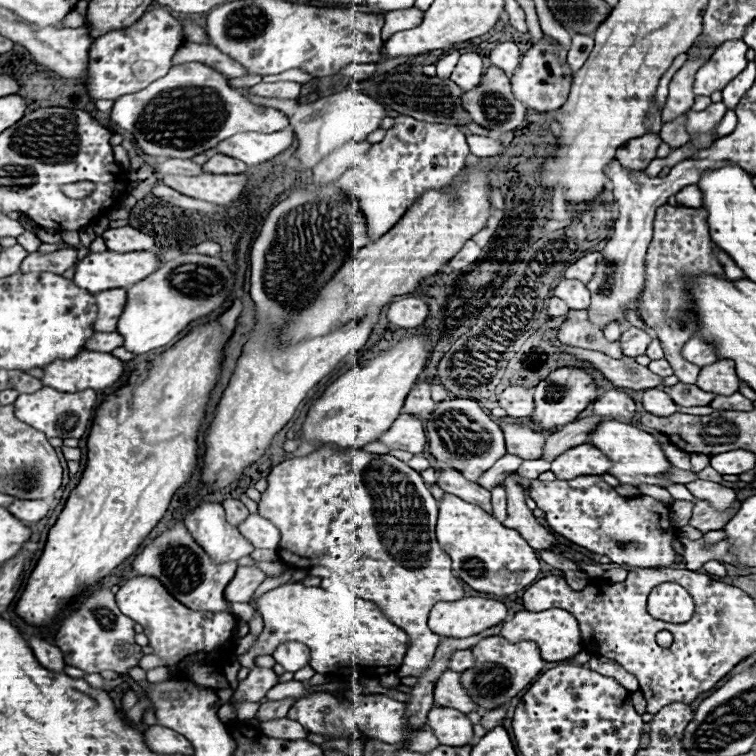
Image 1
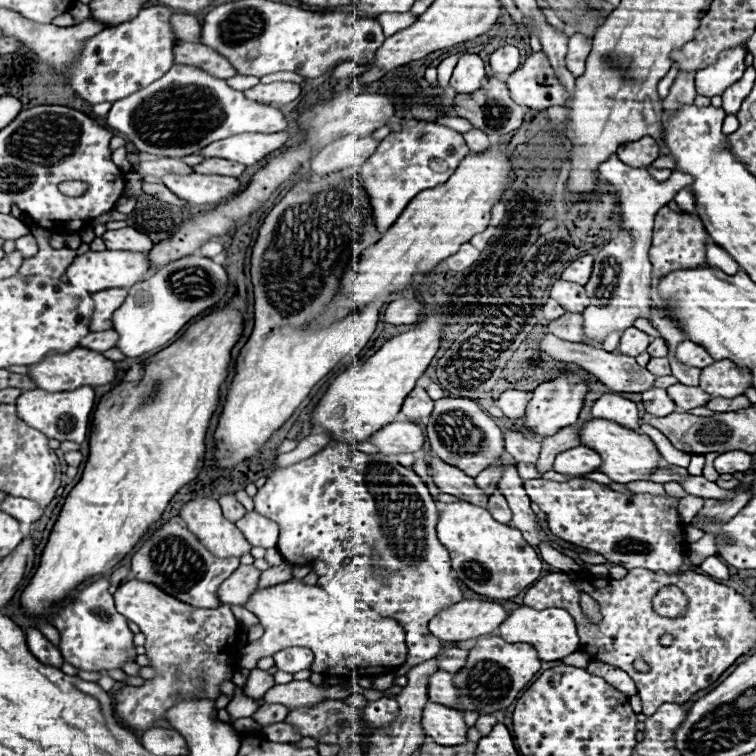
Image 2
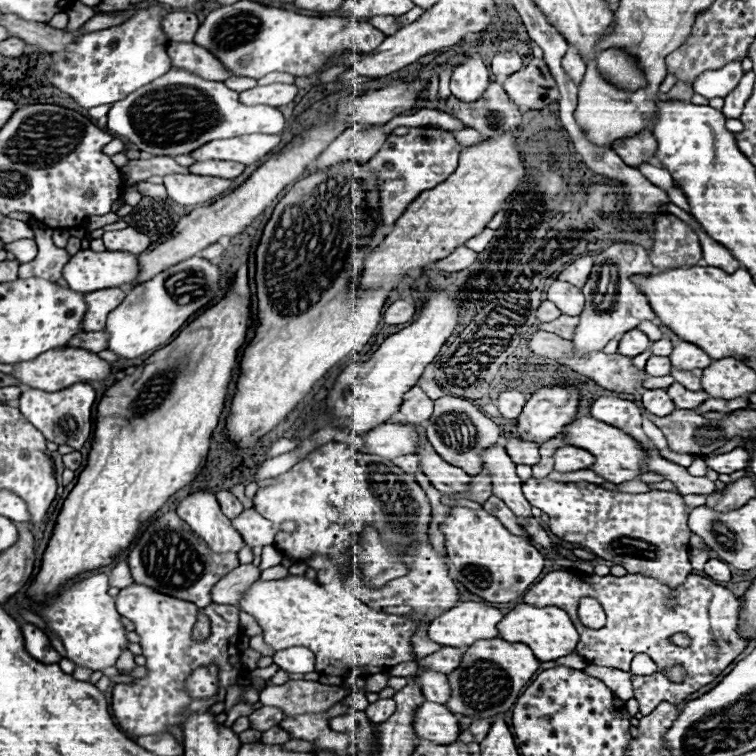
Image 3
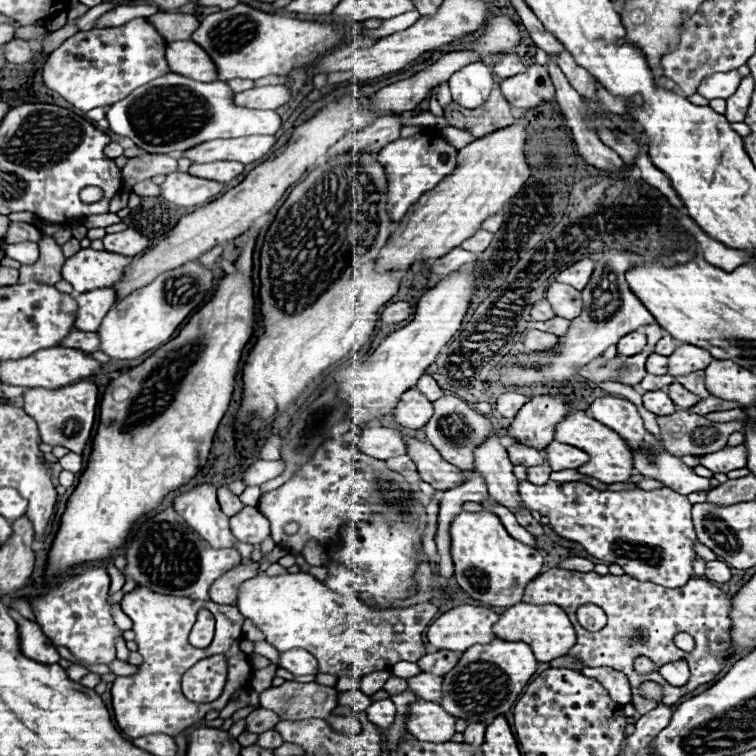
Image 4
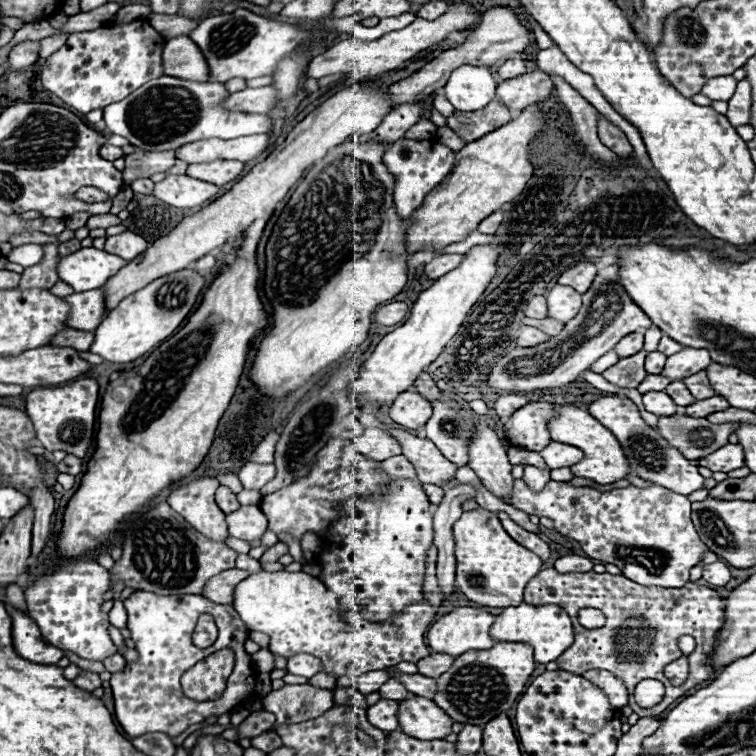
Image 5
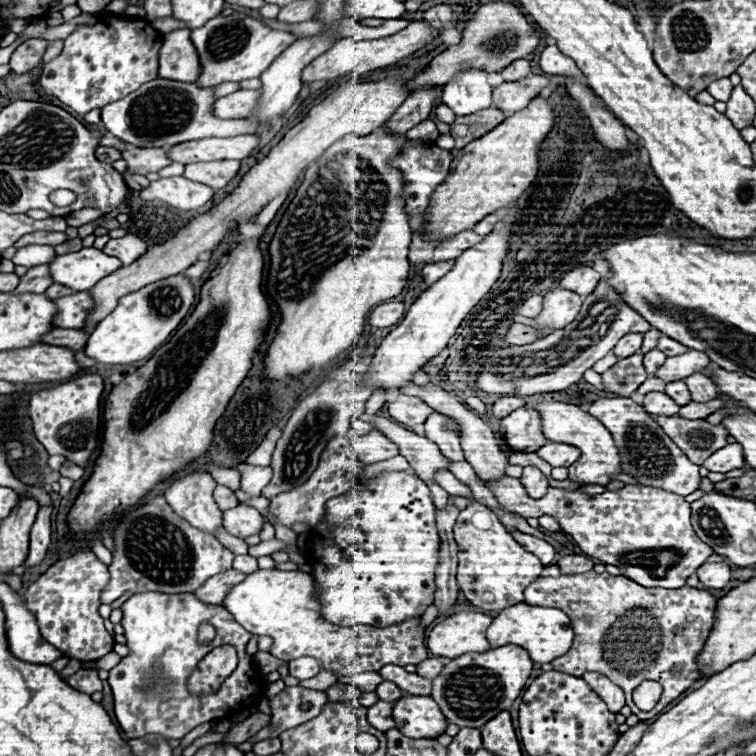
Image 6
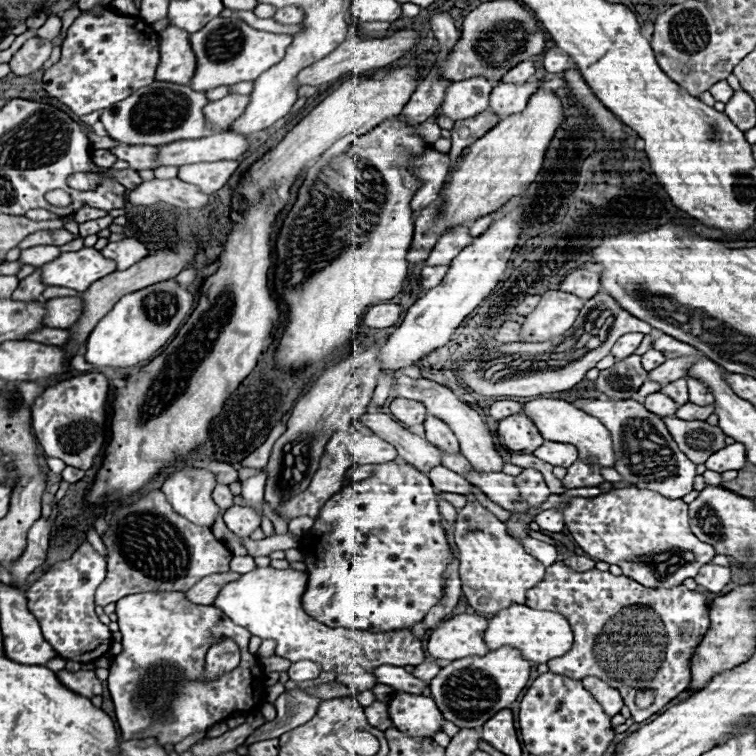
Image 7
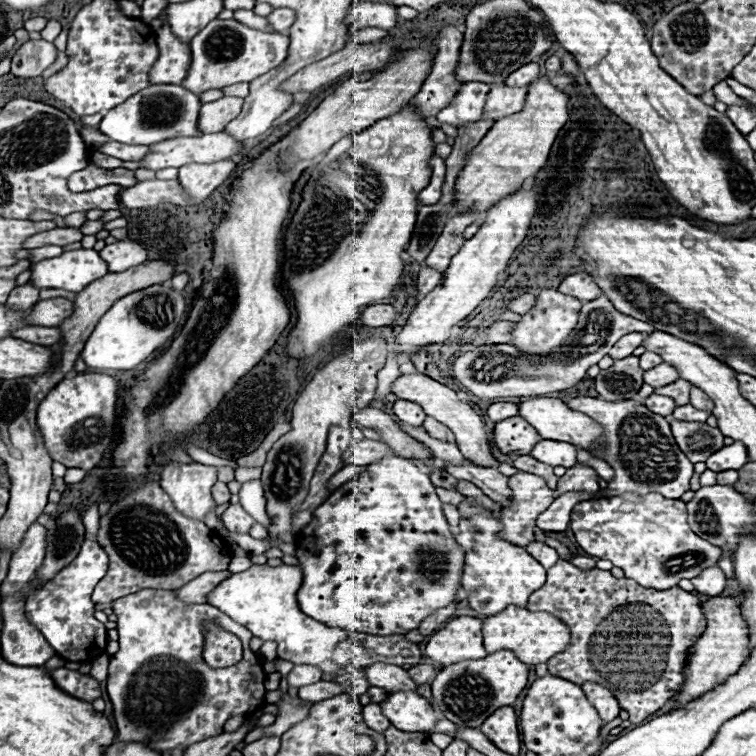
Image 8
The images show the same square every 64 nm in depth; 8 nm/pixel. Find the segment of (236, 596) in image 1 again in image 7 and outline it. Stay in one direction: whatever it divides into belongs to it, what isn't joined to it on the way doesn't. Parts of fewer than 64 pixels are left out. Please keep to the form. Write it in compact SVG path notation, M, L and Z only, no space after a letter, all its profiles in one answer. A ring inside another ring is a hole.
M230 570L220 572L220 574L210 574L210 576L204 576L200 582L196 582L192 588L188 588L184 594L194 604L212 604L220 588L232 580L238 580L238 576L240 574L230 572Z

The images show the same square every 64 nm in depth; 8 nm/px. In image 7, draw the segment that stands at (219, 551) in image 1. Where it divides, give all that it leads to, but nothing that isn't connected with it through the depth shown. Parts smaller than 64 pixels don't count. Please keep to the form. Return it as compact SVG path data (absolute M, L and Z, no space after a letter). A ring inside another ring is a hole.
M188 468L168 474L162 492L174 510L198 526L212 526L218 516L218 506L212 500L216 478L210 470Z

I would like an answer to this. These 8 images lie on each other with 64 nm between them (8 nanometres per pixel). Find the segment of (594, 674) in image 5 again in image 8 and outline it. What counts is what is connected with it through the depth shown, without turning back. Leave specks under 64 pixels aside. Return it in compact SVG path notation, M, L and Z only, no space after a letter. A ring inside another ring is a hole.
M584 682L582 684L582 690L584 690L586 698L592 702L592 706L596 706L600 718L606 724L612 722L620 714L618 700L614 698L614 694L610 690L604 690L600 684L592 684L592 682Z

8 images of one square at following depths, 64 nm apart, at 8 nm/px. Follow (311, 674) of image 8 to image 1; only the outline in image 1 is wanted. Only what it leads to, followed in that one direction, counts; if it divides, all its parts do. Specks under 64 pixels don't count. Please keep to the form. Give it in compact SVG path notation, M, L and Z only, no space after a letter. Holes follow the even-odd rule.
M286 642L286 644L278 646L272 656L274 656L274 660L276 660L286 672L296 672L296 670L308 666L310 650L308 650L308 646L304 646L304 644L300 644L300 642Z

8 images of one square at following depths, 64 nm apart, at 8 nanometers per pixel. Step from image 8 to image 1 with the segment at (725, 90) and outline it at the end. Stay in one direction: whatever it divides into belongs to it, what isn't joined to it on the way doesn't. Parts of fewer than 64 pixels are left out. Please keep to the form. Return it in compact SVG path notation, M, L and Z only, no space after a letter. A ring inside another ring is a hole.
M742 40L724 42L718 46L712 58L696 72L694 94L710 96L716 90L724 90L724 86L732 82L732 78L736 78L736 74L740 74L748 64L744 58L746 50L748 46Z

